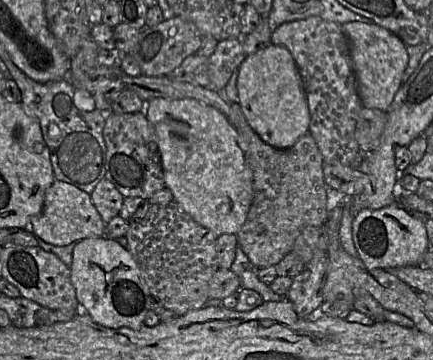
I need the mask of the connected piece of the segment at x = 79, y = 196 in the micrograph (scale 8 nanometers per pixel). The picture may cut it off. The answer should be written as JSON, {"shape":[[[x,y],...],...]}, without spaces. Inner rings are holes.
{"shape":[[[55,180],[46,190],[43,210],[32,218],[29,228],[39,240],[59,247],[86,238],[101,237],[106,233],[106,224],[91,196],[78,187],[59,180]]]}

